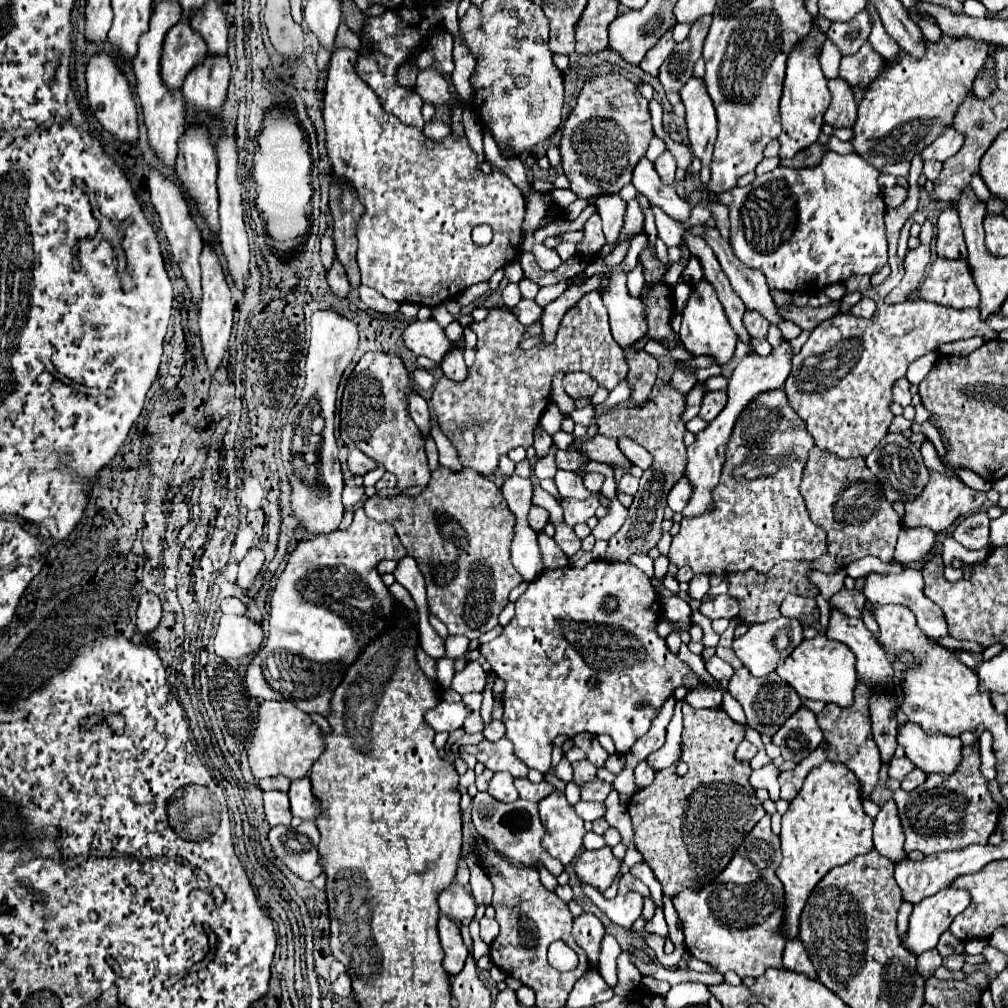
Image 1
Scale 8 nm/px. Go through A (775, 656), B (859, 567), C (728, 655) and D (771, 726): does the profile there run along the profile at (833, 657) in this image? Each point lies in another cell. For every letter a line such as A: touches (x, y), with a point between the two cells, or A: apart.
A: touches (789, 654)
B: apart
C: apart
D: touches (789, 685)

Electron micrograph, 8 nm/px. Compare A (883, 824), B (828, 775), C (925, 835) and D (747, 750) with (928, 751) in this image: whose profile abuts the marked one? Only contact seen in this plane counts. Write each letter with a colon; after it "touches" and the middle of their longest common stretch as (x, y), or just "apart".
A: apart
B: apart
C: touches (955, 766)
D: apart

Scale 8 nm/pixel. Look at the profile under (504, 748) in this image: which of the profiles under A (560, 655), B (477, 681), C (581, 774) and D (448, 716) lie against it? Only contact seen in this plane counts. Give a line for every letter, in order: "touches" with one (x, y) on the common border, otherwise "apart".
A: touches (515, 754)
B: apart
C: apart
D: apart

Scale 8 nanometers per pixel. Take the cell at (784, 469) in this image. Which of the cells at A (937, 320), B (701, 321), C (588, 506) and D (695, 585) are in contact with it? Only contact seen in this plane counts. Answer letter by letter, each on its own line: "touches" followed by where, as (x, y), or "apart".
A: touches (799, 415)
B: apart
C: apart
D: touches (702, 573)

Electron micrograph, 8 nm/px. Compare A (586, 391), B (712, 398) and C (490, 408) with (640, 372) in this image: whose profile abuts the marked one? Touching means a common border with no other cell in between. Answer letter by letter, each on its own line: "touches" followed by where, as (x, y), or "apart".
A: apart
B: apart
C: touches (626, 363)

